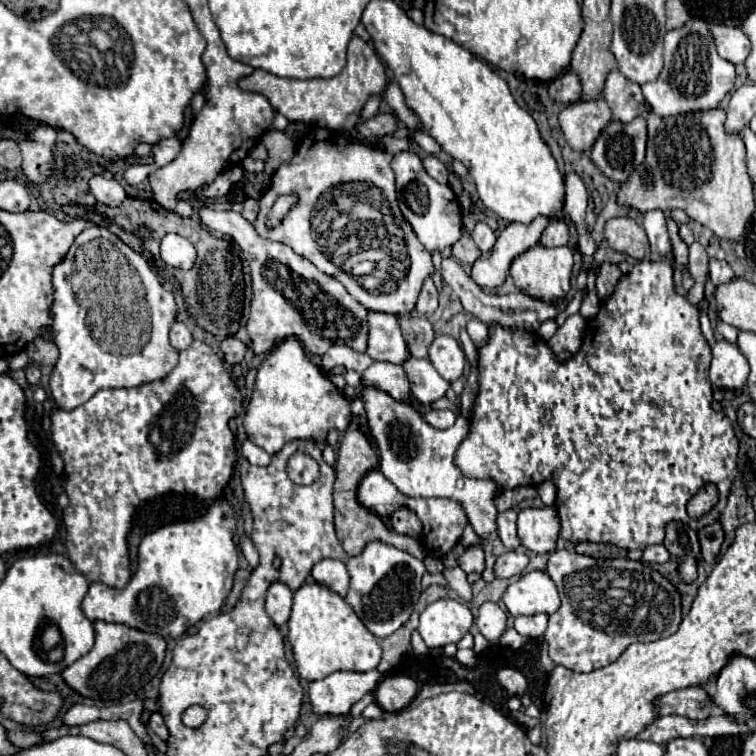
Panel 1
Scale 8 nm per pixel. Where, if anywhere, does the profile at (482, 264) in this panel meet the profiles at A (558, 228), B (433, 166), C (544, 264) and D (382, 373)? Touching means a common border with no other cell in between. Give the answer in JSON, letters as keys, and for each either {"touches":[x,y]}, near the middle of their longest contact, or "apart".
{"A":{"touches":[543,230]},"B":"apart","C":{"touches":[518,256]},"D":"apart"}

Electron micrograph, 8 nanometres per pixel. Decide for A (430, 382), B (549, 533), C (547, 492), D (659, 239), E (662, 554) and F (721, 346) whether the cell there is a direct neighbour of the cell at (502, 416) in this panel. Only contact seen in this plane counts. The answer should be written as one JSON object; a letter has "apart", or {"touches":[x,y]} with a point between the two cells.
{"A":"apart","B":{"touches":[559,521]},"C":{"touches":[554,484]},"D":{"touches":[658,257]},"E":{"touches":[652,544]},"F":{"touches":[709,367]}}

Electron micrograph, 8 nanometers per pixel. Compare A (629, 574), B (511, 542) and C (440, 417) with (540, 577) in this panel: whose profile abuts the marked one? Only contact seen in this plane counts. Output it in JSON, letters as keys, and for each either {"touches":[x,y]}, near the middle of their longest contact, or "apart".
{"A":{"touches":[557,591]},"B":"apart","C":"apart"}

